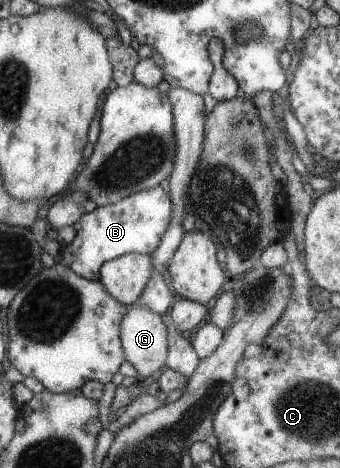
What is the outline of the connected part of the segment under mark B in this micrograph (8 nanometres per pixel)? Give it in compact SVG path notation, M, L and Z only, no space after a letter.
M160 184L127 195L113 204L96 206L71 225L74 239L59 247L61 263L84 279L98 280L99 267L108 260L128 252L150 255L158 245L161 233L168 227L171 209L169 195Z

